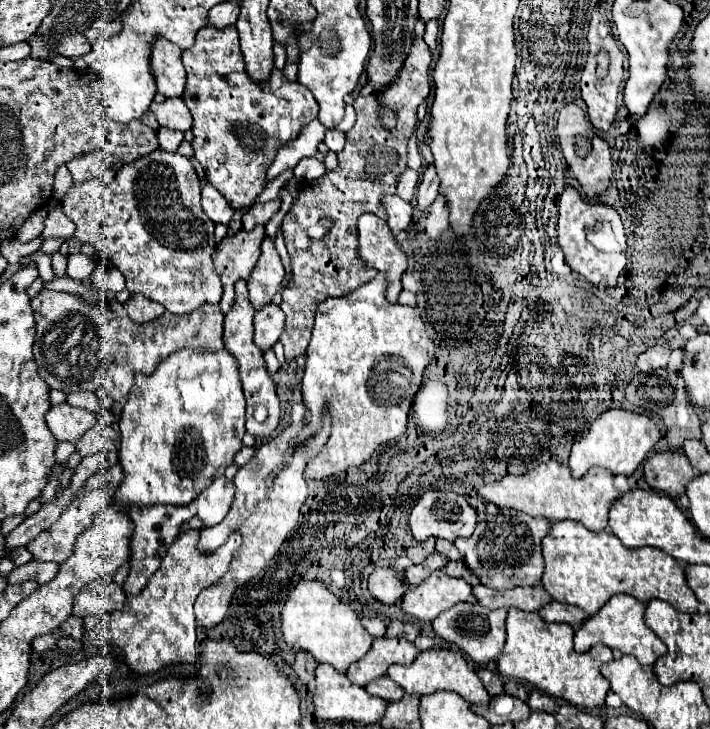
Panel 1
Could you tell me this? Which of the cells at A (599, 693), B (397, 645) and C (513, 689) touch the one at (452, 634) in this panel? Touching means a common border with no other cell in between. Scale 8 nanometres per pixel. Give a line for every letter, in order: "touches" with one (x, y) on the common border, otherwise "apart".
A: touches (506, 635)
B: apart
C: apart

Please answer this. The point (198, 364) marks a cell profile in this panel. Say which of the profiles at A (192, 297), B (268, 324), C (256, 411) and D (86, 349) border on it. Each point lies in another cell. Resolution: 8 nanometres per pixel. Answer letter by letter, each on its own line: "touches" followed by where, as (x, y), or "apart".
A: apart
B: apart
C: touches (240, 385)
D: touches (165, 358)

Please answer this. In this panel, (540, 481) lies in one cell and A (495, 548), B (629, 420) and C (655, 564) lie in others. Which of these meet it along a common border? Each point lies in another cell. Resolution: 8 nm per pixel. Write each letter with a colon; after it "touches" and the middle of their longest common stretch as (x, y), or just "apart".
A: touches (535, 516)
B: touches (588, 470)
C: touches (581, 524)

